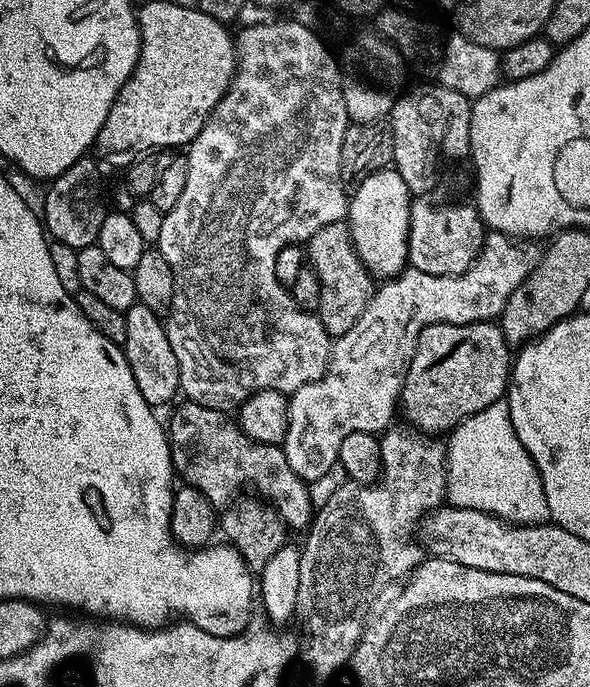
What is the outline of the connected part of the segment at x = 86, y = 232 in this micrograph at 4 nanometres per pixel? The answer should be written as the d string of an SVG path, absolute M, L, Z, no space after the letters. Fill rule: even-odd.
M91 159L74 162L74 166L70 166L47 185L48 193L44 196L42 223L47 235L55 243L65 244L77 250L89 248L91 244L96 243L98 230L102 230L102 222L106 215L104 188L100 185L101 165L95 159Z

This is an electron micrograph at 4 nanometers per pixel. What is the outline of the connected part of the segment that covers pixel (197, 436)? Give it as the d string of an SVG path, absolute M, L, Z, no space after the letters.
M177 403L171 409L166 425L168 438L174 449L172 467L175 475L179 479L181 476L180 480L185 485L204 494L216 510L228 508L249 484L256 488L254 492L257 497L270 502L289 529L307 529L314 515L308 484L298 474L294 474L283 447L251 440L229 413L201 404L183 403Z

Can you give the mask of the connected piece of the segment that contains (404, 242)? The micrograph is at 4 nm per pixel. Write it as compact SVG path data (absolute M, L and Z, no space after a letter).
M395 167L380 168L371 172L351 193L348 202L348 237L352 239L354 250L364 267L376 278L395 278L405 271L408 264L408 219L410 218L410 193L406 182L396 172Z

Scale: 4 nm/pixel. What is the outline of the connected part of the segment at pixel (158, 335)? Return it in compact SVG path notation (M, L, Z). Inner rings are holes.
M137 303L124 313L126 322L126 342L122 346L124 357L130 366L130 374L134 374L134 382L138 382L138 390L142 390L142 398L150 405L173 403L172 399L180 392L180 371L178 358L174 358L174 346L170 346L170 338L165 321L157 316L154 310Z

